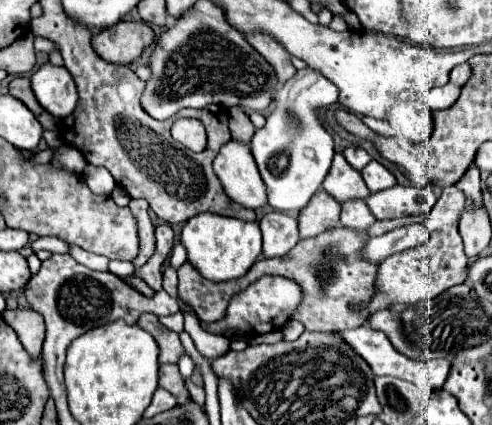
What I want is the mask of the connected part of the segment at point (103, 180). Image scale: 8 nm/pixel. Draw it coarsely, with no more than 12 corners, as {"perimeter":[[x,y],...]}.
{"perimeter":[[84,168],[92,192],[110,194],[116,186],[104,168]]}

